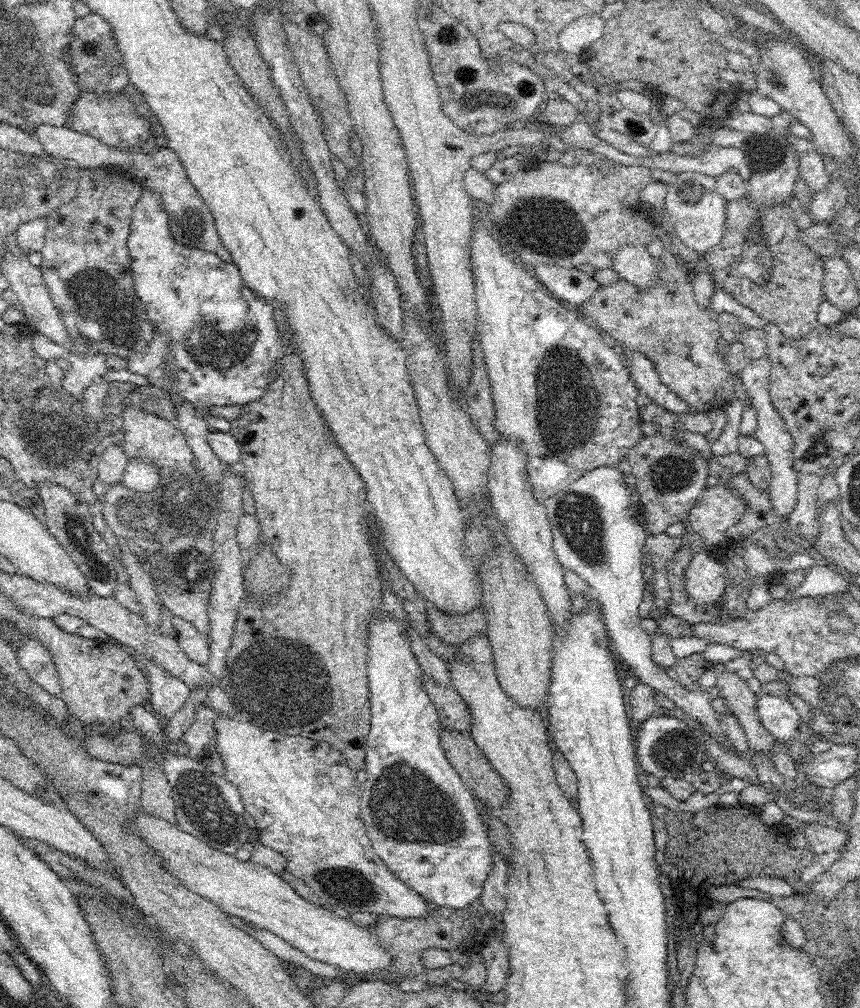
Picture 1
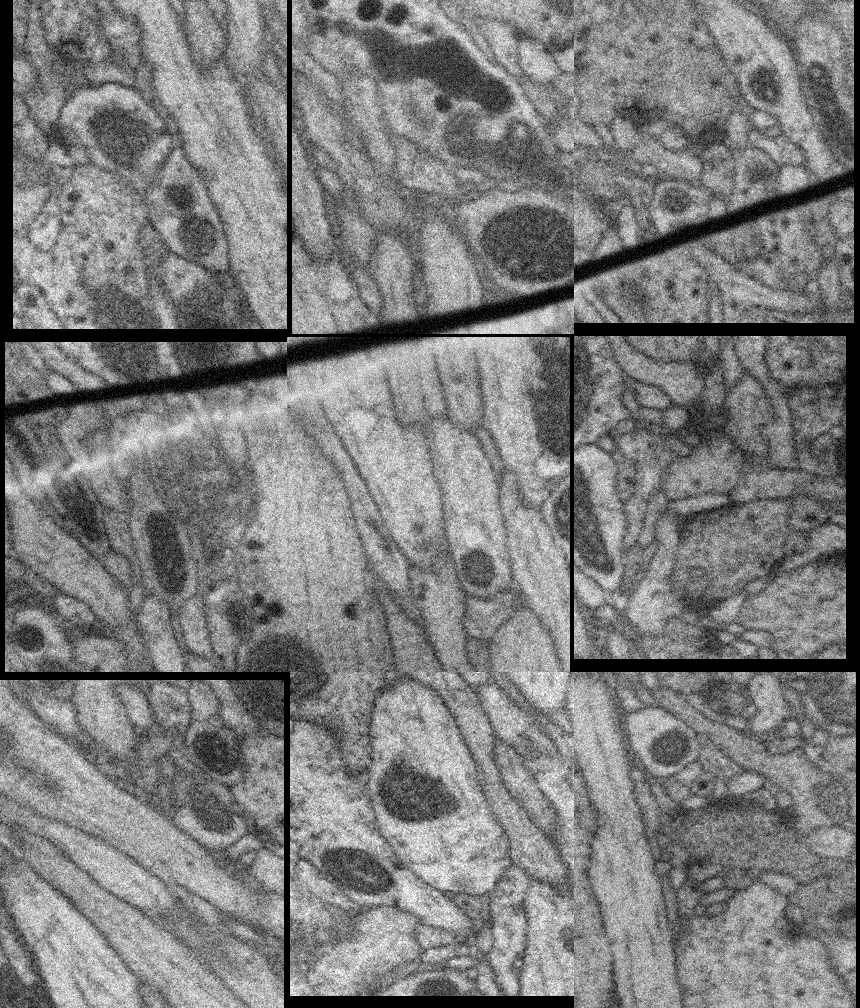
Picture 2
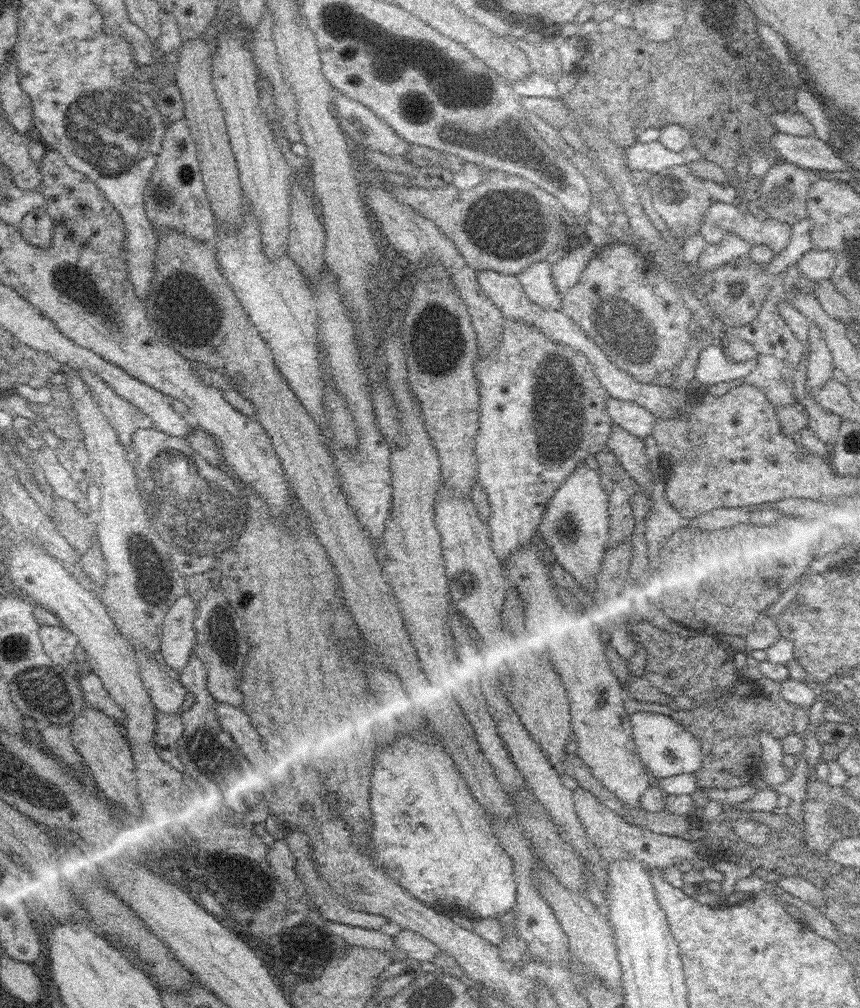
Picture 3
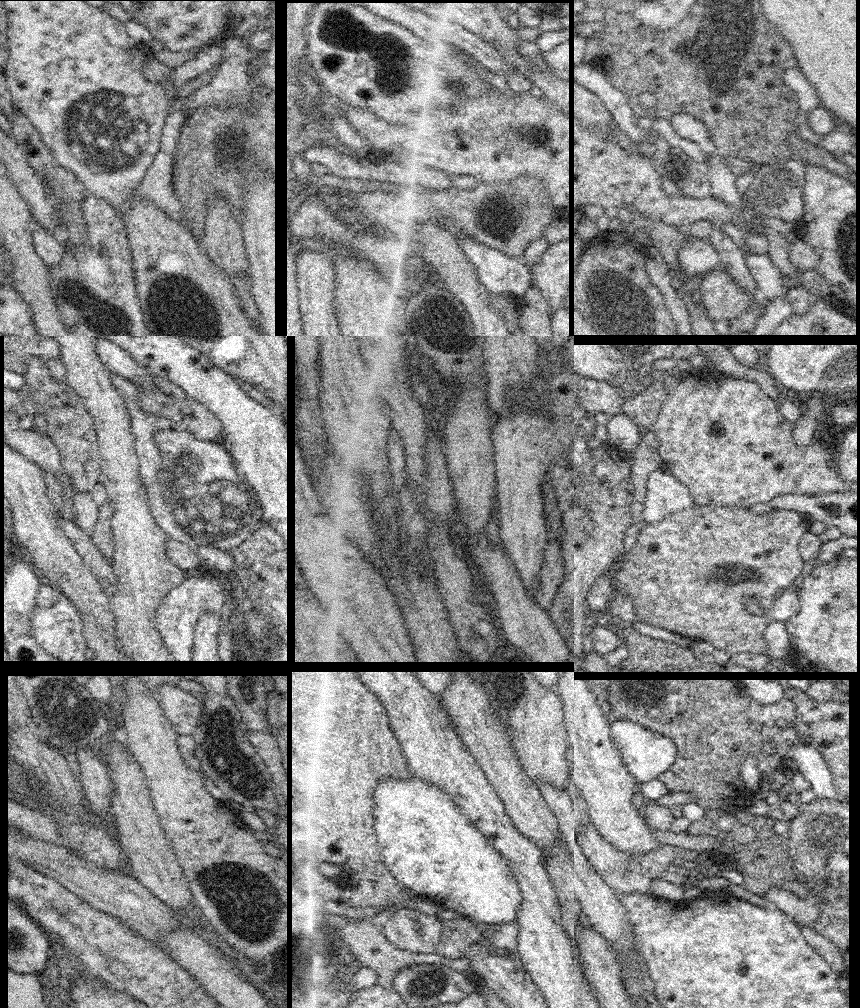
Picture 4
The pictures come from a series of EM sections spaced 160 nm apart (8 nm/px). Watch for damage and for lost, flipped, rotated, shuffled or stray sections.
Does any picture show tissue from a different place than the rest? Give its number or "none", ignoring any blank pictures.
none

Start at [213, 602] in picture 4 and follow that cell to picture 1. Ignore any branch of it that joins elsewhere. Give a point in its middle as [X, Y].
[196, 647]

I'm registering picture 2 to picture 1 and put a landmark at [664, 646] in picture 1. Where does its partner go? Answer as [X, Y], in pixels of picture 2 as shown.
[656, 626]

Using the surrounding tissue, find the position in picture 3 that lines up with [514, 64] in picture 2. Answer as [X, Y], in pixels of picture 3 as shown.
[505, 52]

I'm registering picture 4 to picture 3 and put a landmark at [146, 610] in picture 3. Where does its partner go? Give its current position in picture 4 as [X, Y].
[156, 604]

